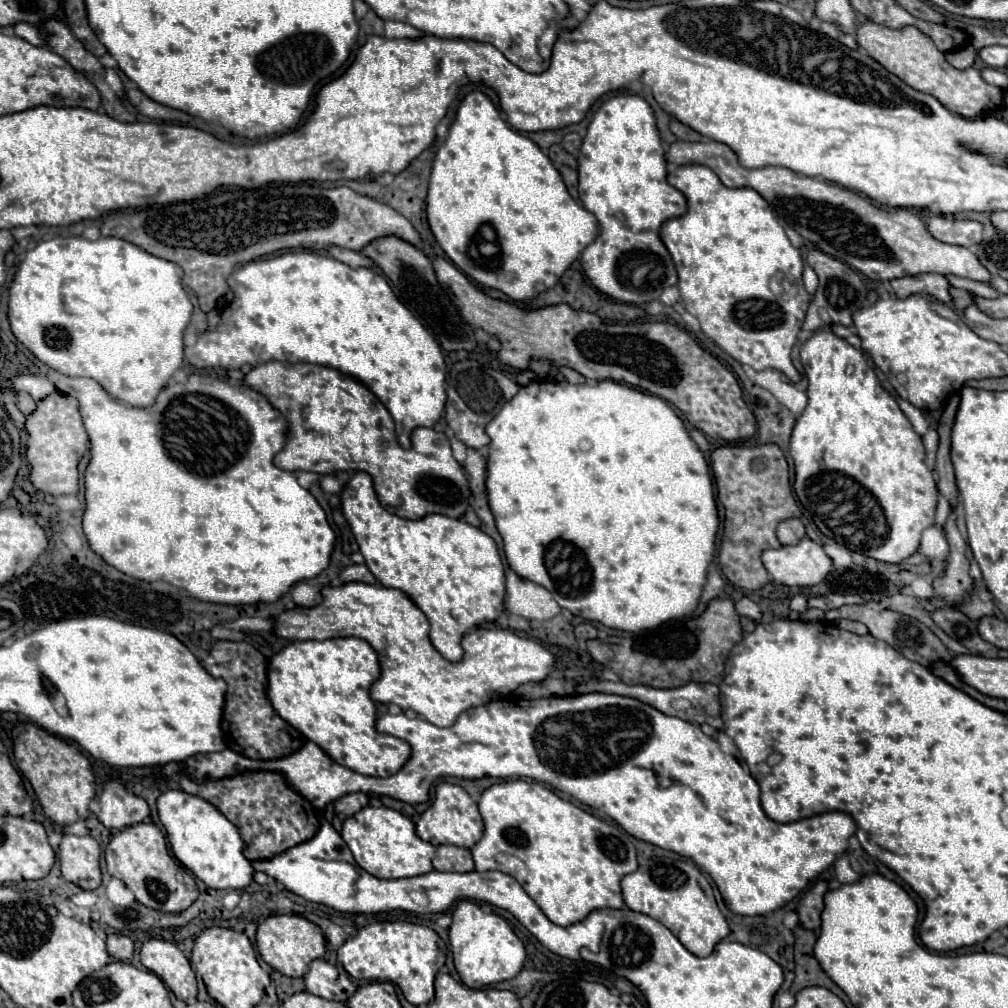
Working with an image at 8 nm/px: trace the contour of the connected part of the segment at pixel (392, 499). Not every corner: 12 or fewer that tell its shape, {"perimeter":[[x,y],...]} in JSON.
{"perimeter":[[316,364],[244,384],[290,422],[282,470],[364,470],[406,520],[462,518],[470,486],[444,432],[404,449],[386,406]]}

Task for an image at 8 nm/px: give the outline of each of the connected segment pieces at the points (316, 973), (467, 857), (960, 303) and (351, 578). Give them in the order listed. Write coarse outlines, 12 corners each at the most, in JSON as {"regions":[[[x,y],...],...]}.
{"regions":[[[326,960],[308,966],[310,994],[346,1002],[356,992],[348,974]],[[438,846],[434,870],[472,872],[470,850]],[[950,288],[954,306],[964,310],[974,302],[974,294],[968,290]],[[352,564],[340,572],[340,580],[374,584],[372,576],[364,564]]]}

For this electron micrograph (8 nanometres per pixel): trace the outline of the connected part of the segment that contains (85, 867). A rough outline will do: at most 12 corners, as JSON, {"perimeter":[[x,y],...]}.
{"perimeter":[[64,834],[62,876],[96,890],[100,846],[92,836]]}

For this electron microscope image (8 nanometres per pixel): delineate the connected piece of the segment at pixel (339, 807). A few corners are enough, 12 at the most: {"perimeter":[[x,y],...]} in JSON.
{"perimeter":[[350,793],[336,800],[334,808],[340,820],[354,816],[369,804],[369,797]]}

